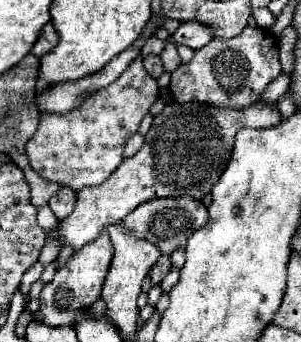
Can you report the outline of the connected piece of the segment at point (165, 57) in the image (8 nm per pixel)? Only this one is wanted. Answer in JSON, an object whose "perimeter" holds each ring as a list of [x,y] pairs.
{"perimeter":[[[167,39],[167,45],[161,53],[161,61],[163,61],[163,67],[167,73],[175,71],[179,65],[181,65],[181,59],[179,59],[179,53],[177,53],[177,47],[171,45],[171,39]]]}

